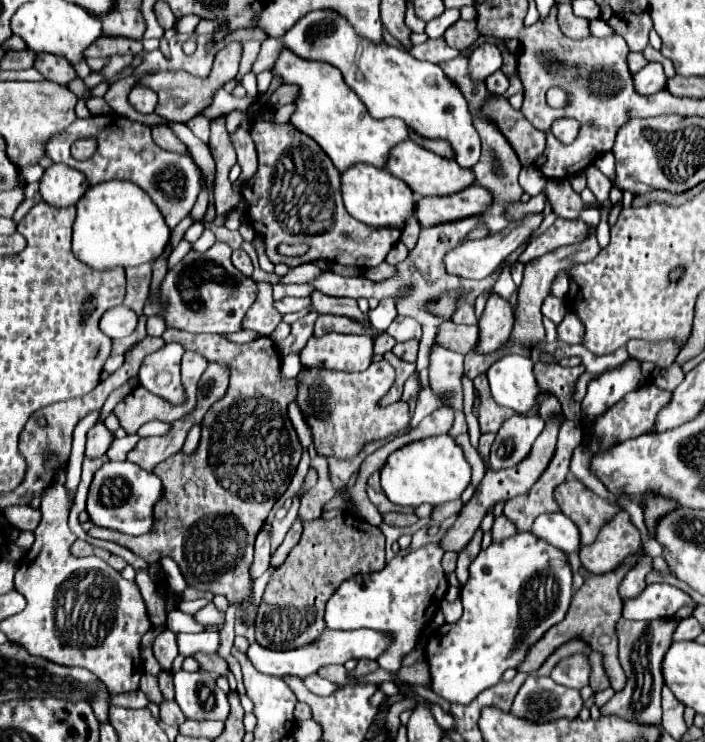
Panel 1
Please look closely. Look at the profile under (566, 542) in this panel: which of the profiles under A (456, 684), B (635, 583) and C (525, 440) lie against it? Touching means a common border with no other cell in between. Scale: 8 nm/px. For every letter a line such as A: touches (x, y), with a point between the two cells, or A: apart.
A: touches (548, 543)
B: apart
C: apart

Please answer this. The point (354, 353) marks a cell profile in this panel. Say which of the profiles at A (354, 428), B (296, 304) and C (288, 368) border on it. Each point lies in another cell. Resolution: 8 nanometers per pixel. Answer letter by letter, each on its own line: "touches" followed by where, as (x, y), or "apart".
A: touches (338, 370)
B: apart
C: touches (300, 359)

